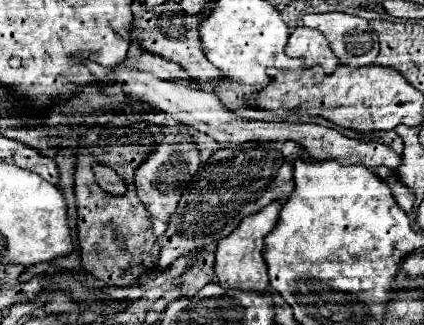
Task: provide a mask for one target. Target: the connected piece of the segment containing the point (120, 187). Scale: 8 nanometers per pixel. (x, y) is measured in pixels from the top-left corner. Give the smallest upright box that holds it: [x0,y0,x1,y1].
[92,164,126,194]

